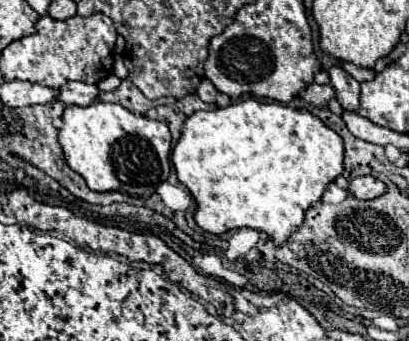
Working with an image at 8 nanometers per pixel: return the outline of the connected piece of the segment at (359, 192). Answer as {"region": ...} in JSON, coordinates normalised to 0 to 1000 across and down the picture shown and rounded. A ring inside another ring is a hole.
{"region":[[[890,513],[890,519],[861,525],[851,560],[875,584],[914,584],[914,578],[929,578],[944,566],[944,537],[934,537],[929,525],[910,519],[910,513]]]}

